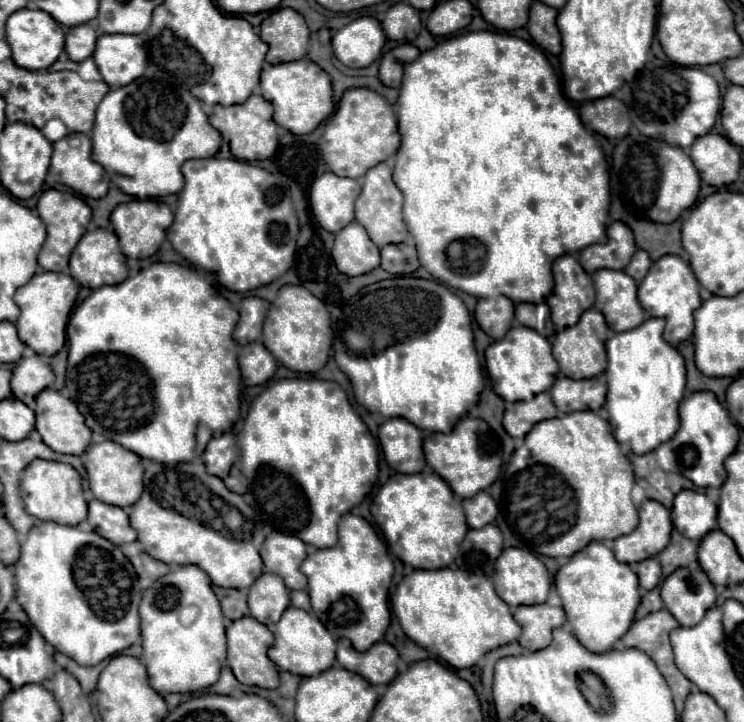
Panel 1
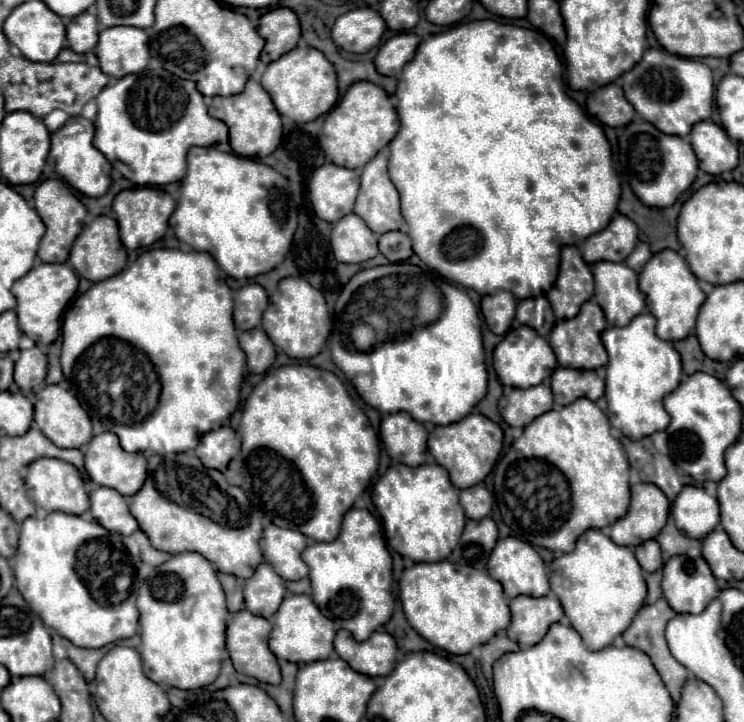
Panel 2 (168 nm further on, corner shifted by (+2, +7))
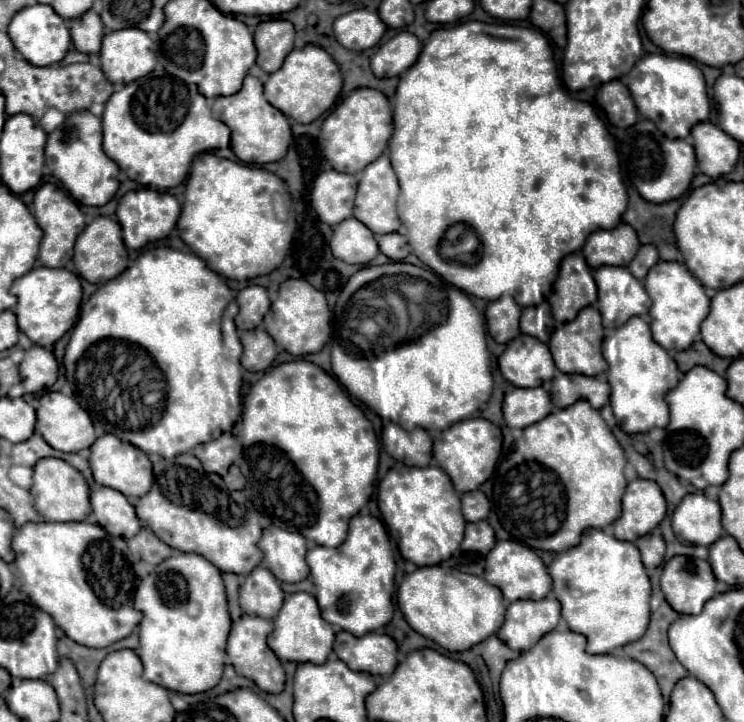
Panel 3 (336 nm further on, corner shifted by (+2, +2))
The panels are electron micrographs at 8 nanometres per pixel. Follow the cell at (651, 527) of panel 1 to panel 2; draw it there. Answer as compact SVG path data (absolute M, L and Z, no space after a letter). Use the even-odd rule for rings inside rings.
M633 484L631 498L627 514L611 526L611 540L625 546L637 546L655 538L669 514L669 500L655 484Z

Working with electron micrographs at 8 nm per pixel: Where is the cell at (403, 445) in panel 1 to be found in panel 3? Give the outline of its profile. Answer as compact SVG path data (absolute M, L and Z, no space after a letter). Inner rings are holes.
M389 423L383 429L381 439L383 439L385 451L393 459L397 459L405 465L425 467L431 461L431 437L421 427L417 427L413 431L405 431L399 425Z

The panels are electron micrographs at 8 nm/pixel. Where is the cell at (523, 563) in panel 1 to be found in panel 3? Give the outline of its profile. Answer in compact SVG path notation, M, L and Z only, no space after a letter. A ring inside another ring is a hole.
M497 541L497 545L489 551L485 565L485 579L491 585L497 585L507 601L517 599L541 599L551 591L551 577L547 573L545 563L537 557L537 553L517 541Z

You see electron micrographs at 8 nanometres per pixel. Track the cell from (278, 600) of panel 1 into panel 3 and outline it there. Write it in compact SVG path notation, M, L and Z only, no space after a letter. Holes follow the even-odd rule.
M265 567L253 569L253 573L247 575L239 591L239 603L243 613L257 615L263 619L273 619L279 613L283 597L285 593L279 581Z

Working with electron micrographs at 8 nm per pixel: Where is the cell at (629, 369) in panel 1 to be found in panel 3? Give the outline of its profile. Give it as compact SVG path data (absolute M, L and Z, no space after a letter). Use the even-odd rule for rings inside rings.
M631 317L619 329L606 329L603 340L603 357L609 365L607 381L611 385L611 409L619 427L629 433L647 433L653 427L665 427L669 423L669 407L665 393L677 385L681 371L677 363L661 345L651 337L649 323L643 317Z

